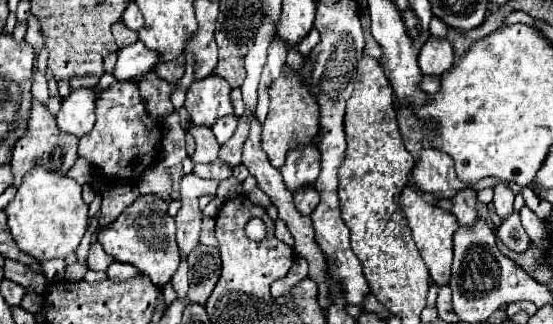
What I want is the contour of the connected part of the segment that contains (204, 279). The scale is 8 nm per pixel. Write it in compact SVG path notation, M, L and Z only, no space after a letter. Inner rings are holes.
M196 245L188 255L188 265L190 265L188 299L192 303L204 305L220 277L220 253L216 247Z

